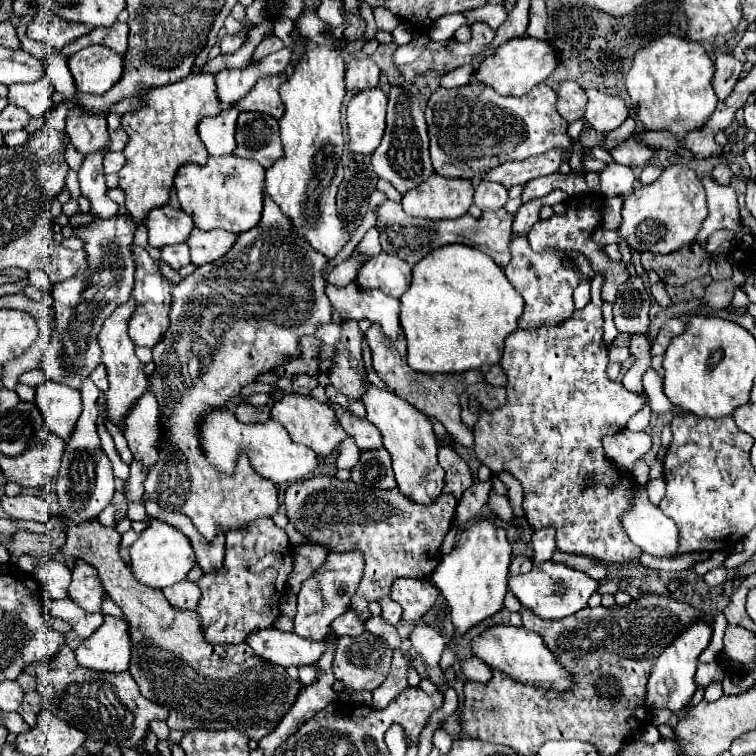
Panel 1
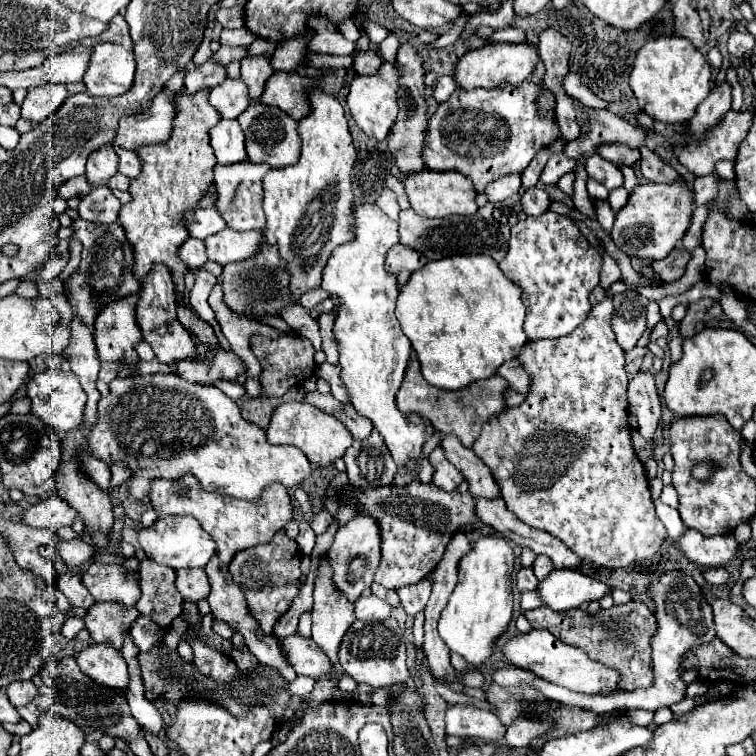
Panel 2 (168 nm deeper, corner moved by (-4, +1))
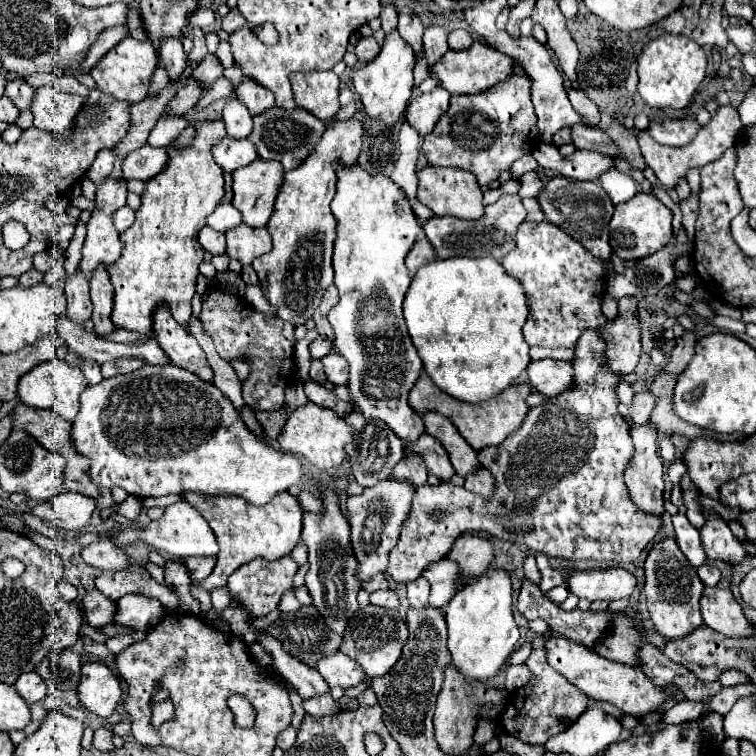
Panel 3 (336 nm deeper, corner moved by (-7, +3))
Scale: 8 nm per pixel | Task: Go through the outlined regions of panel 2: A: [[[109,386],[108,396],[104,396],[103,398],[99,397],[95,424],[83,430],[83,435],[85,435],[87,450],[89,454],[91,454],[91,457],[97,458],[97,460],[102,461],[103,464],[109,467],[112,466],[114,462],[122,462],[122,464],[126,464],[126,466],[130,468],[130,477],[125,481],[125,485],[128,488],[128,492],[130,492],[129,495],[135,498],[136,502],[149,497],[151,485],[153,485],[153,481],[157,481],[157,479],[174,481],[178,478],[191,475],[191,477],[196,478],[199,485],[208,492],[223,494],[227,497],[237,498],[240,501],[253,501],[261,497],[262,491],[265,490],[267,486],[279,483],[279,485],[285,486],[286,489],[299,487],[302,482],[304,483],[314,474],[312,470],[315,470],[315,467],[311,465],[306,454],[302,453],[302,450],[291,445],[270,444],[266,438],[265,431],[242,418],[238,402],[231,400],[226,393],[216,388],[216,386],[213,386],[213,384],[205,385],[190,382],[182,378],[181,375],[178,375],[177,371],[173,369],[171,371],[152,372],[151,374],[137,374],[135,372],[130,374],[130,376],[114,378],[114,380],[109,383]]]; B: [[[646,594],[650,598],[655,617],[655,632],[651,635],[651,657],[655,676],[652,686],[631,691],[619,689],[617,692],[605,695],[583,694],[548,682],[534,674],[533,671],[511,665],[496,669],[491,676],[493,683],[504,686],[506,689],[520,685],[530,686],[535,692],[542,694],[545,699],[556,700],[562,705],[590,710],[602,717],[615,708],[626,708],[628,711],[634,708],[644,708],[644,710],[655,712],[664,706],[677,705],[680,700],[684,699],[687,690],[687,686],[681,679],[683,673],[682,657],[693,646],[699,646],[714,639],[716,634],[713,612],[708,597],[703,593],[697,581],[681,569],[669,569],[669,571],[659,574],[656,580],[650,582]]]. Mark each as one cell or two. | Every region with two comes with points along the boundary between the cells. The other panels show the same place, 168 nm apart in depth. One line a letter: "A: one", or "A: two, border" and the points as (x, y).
A: one
B: one

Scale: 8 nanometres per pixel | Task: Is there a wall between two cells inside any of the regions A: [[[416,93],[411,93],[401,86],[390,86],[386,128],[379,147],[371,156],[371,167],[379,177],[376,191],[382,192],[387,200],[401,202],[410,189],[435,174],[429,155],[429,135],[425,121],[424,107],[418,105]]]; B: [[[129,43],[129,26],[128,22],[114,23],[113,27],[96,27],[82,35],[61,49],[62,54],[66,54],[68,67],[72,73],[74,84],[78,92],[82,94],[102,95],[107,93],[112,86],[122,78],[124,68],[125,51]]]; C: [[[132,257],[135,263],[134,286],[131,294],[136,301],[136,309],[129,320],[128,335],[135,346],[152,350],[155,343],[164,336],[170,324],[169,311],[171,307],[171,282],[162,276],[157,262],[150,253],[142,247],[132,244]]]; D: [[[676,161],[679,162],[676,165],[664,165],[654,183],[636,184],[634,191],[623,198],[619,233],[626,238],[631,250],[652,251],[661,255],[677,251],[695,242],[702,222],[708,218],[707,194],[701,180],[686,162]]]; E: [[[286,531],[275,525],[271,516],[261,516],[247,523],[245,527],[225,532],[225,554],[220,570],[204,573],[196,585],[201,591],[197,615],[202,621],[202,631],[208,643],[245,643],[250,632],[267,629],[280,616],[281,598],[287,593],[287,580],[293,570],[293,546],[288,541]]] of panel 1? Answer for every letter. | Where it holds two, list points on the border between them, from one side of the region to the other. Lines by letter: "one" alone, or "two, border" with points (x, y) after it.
A: two, border (379, 178), (381, 177), (386, 180), (401, 196)
B: two, border (68, 56), (76, 50), (92, 44), (107, 46), (122, 56)
C: one
D: one
E: one

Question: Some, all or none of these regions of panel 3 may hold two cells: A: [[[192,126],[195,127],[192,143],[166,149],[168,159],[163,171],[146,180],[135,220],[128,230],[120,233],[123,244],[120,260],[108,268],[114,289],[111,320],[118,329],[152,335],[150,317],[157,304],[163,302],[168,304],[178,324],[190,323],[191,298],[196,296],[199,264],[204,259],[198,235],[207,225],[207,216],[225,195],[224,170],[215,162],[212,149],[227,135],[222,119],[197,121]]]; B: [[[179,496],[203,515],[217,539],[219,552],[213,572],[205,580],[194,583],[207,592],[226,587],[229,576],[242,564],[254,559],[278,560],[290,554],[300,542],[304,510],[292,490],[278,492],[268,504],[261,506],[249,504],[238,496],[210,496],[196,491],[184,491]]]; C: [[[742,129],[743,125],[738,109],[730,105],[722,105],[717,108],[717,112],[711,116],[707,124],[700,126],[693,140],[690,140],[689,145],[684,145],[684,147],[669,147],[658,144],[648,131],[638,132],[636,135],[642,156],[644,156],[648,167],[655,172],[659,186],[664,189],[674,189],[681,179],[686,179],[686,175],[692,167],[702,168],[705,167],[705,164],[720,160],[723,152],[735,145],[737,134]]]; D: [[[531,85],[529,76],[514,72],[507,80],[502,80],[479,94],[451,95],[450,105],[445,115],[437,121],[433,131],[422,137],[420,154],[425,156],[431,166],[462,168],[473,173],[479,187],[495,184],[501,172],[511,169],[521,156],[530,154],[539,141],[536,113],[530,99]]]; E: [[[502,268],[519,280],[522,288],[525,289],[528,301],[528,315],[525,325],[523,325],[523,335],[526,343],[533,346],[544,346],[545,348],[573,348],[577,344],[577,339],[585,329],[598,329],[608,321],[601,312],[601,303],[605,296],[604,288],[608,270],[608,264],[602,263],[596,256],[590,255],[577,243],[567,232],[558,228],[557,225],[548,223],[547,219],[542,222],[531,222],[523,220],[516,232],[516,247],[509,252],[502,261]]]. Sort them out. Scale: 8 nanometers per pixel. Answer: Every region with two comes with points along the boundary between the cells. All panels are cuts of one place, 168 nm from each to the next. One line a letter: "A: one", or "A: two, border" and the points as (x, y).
A: one
B: one
C: one
D: one
E: one

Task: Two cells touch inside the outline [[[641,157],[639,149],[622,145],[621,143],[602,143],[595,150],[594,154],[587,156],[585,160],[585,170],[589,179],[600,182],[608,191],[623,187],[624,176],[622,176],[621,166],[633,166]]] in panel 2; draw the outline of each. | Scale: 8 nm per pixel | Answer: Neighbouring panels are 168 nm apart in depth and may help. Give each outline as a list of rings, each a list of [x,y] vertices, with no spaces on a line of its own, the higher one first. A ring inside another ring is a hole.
[[[602,143],[595,153],[619,167],[633,166],[641,157],[639,149],[621,143]]]
[[[596,153],[587,156],[585,170],[589,179],[600,182],[608,191],[623,187],[624,176],[622,176],[620,167],[613,162],[598,157]]]

